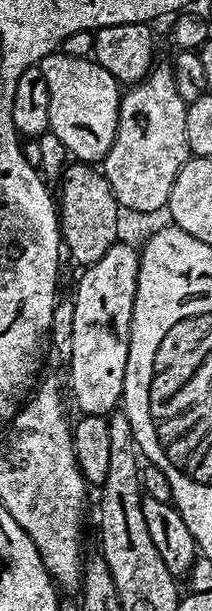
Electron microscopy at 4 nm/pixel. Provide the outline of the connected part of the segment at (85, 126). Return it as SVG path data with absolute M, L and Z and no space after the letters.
M53 53L45 55L38 66L42 77L46 77L46 89L50 93L49 128L58 135L73 160L89 165L99 164L106 157L110 145L114 145L114 137L120 120L121 84L117 83L115 77L102 65L96 63L92 57L79 59L63 53Z

